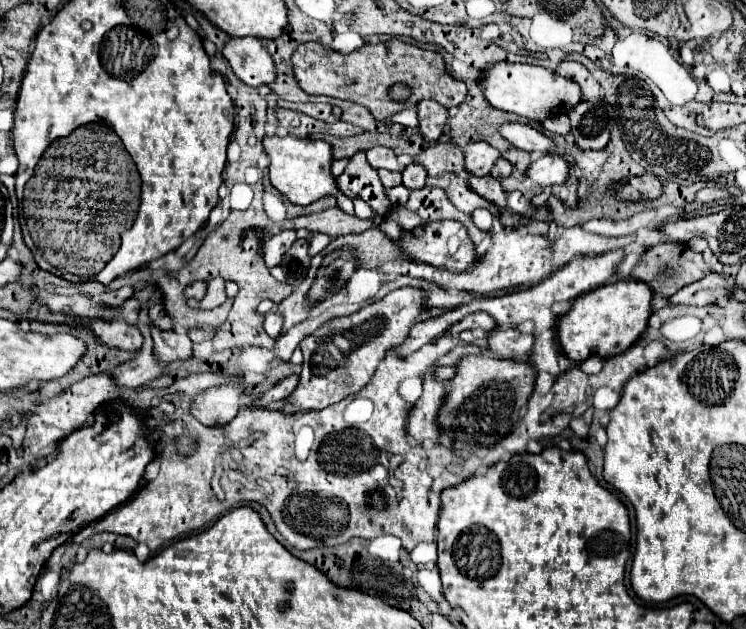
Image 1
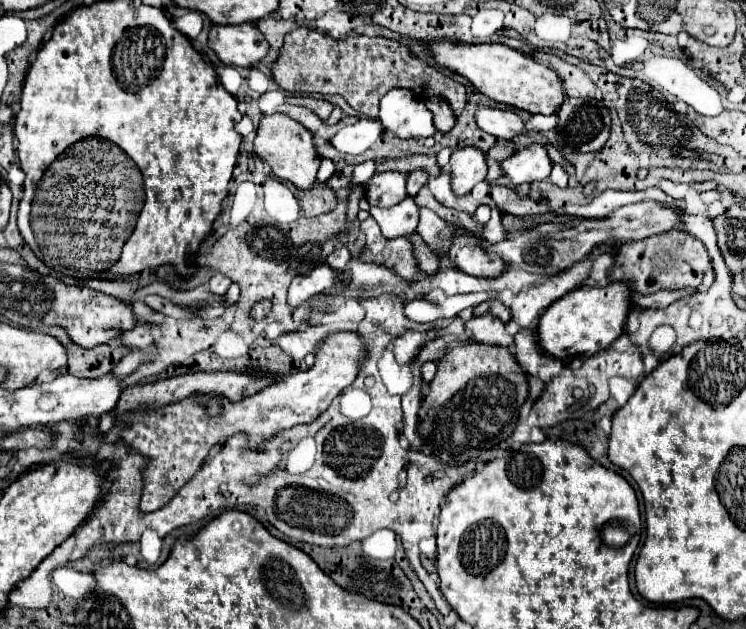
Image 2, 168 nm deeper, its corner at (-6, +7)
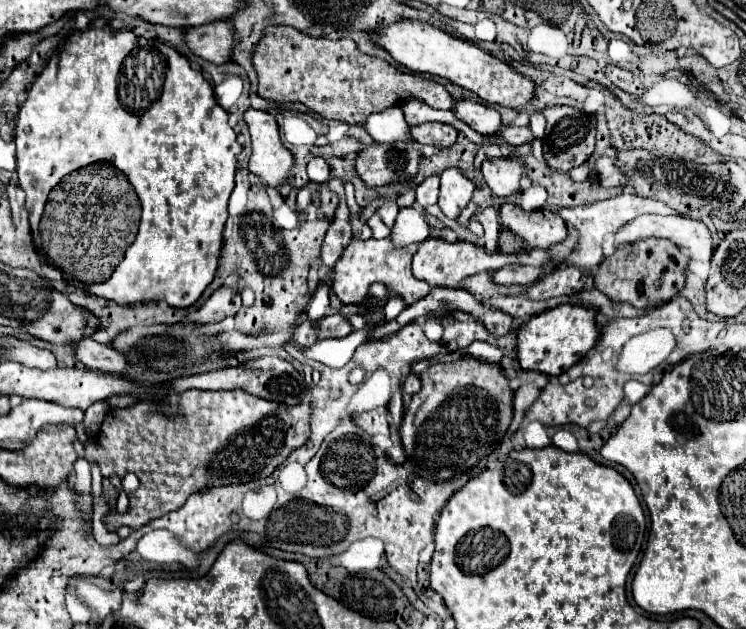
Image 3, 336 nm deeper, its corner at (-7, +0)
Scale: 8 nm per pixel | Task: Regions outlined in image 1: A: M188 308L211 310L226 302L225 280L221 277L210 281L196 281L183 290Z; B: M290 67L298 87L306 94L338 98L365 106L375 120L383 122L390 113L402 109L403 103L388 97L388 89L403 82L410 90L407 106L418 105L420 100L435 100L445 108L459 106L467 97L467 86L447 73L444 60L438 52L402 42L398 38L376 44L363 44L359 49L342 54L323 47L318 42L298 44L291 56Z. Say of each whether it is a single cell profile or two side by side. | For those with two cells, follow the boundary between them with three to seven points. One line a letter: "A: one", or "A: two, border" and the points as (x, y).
A: two, border (208, 281), (202, 298), (190, 297), (186, 299)
B: one

